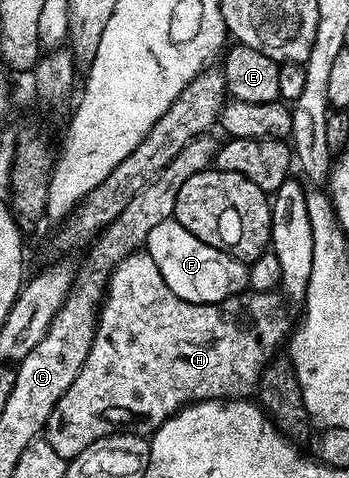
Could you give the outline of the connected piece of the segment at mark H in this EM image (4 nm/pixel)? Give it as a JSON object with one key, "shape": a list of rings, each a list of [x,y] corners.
{"shape":[[[144,250],[125,256],[110,273],[106,295],[98,313],[98,329],[92,350],[72,386],[52,410],[44,429],[44,439],[68,462],[85,448],[129,430],[134,434],[152,434],[166,419],[199,400],[246,398],[258,387],[266,364],[291,335],[290,308],[277,291],[247,290],[229,296],[218,304],[193,304],[176,298],[164,282],[156,262]]]}

